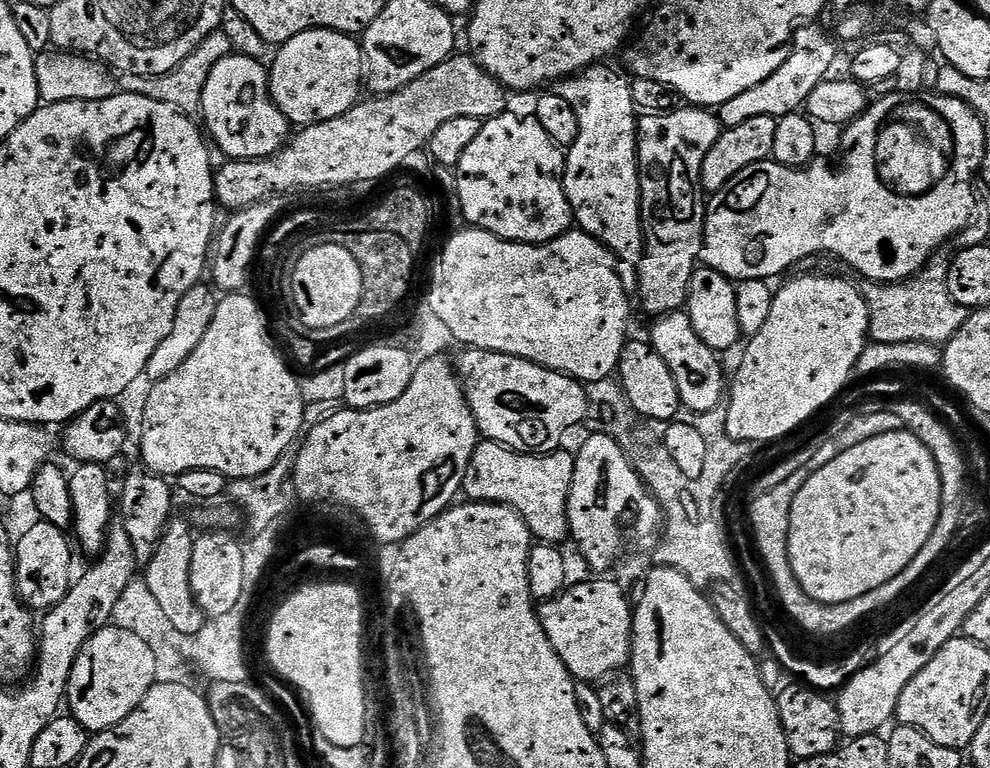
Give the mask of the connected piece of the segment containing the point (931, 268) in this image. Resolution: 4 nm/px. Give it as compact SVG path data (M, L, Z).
M947 247L936 251L916 275L897 284L880 284L869 280L863 285L864 301L868 307L868 335L877 344L897 344L907 340L926 340L929 344L949 344L968 321L970 309L962 306L950 294L948 271L952 256Z

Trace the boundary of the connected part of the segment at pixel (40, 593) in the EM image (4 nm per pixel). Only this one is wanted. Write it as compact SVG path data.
M41 522L32 530L26 530L24 536L15 541L16 593L29 609L52 608L58 602L62 602L62 598L74 583L72 548L64 536L66 536L65 529Z

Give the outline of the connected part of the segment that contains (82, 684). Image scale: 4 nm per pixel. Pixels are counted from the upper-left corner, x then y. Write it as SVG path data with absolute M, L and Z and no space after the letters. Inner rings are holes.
M103 628L84 644L74 662L66 693L66 708L89 734L118 726L146 698L155 678L154 653L130 630ZM69 708L69 709L68 709Z

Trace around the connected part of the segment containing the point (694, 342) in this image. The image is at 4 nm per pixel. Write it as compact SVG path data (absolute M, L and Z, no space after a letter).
M687 311L668 312L665 316L653 319L650 343L654 351L670 366L670 374L674 374L674 382L678 382L678 394L681 405L688 412L704 412L721 407L726 396L726 376L720 365L721 357L702 338L698 338L698 330L690 322Z

